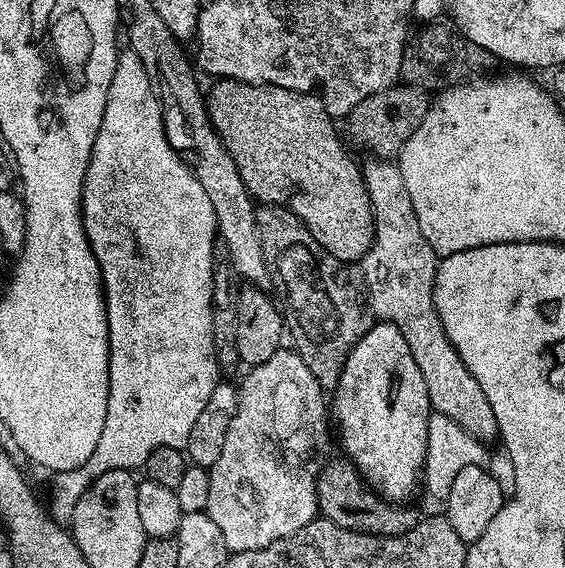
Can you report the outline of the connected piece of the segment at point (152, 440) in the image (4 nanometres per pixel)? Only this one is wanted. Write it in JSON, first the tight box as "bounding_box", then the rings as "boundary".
{"bounding_box":[48,50,220,526],"boundary":[[[122,50],[118,53],[118,65],[114,71],[114,81],[108,90],[108,102],[104,106],[104,118],[100,122],[100,130],[96,134],[96,142],[92,146],[92,158],[90,165],[86,171],[84,178],[84,186],[82,187],[82,221],[84,222],[84,230],[88,234],[88,242],[92,246],[92,250],[96,254],[96,260],[102,271],[102,289],[106,291],[106,321],[108,322],[108,342],[110,343],[110,389],[108,390],[108,418],[104,418],[104,434],[100,434],[100,442],[96,442],[96,450],[92,450],[92,458],[88,458],[88,462],[84,462],[84,466],[76,466],[76,470],[64,470],[63,472],[53,473],[50,484],[50,504],[48,503],[48,511],[50,517],[57,523],[63,526],[69,525],[70,520],[74,517],[74,507],[80,498],[80,494],[84,494],[84,490],[88,490],[88,486],[92,486],[92,482],[96,482],[96,478],[100,478],[100,474],[108,474],[108,470],[120,470],[121,468],[127,470],[141,469],[146,463],[148,454],[152,454],[152,450],[157,448],[181,448],[185,449],[188,442],[188,434],[192,434],[192,425],[195,424],[196,418],[200,418],[200,410],[204,410],[204,402],[208,402],[208,398],[212,398],[212,390],[218,383],[220,383],[220,369],[216,362],[216,354],[214,353],[214,335],[212,334],[212,314],[214,309],[212,307],[212,292],[208,287],[208,268],[206,272],[206,248],[210,248],[216,244],[216,229],[218,222],[216,214],[212,208],[212,201],[208,198],[208,193],[200,186],[200,182],[196,178],[196,174],[187,166],[185,159],[179,152],[168,142],[166,131],[164,130],[164,122],[162,121],[162,108],[158,105],[158,96],[154,93],[152,82],[148,78],[148,70],[144,66],[144,62],[133,52],[133,50]]]}

